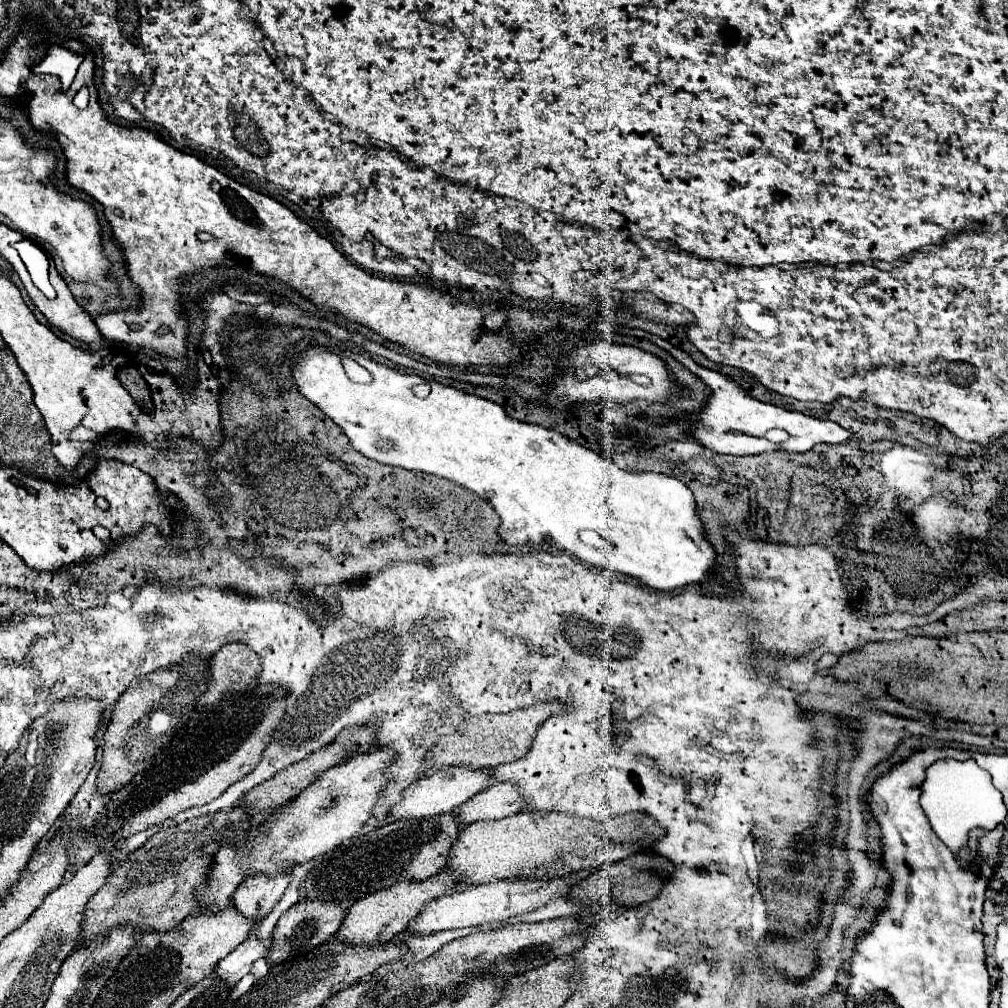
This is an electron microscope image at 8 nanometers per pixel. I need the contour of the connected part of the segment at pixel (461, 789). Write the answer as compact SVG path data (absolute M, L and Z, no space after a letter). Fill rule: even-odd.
M445 767L439 771L433 771L429 775L419 777L415 783L411 783L403 791L403 799L391 807L391 813L387 813L385 819L391 817L391 821L403 821L403 819L427 819L431 815L441 815L453 811L459 803L465 803L471 799L471 795L477 795L479 791L493 785L495 779L481 769L471 767Z

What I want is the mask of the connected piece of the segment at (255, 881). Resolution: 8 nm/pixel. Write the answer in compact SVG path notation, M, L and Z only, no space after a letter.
M281 873L275 877L253 875L249 883L243 883L243 887L235 891L233 905L241 915L251 919L253 923L261 923L285 893L289 881L291 873Z

